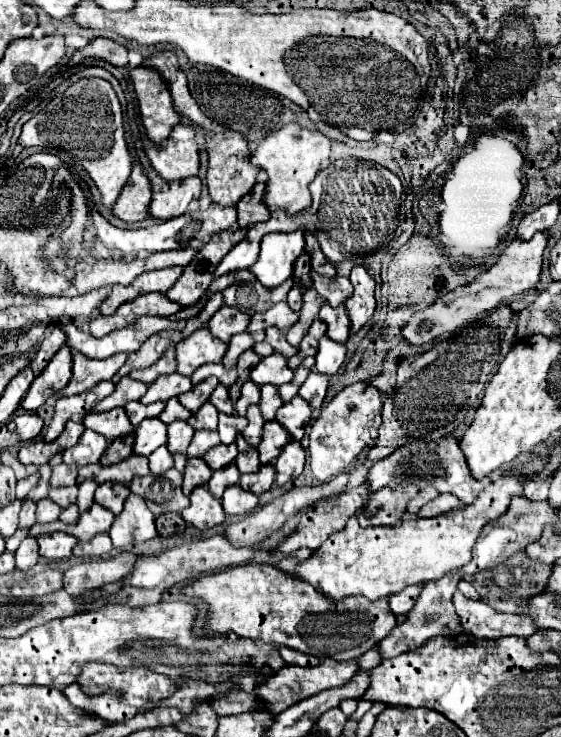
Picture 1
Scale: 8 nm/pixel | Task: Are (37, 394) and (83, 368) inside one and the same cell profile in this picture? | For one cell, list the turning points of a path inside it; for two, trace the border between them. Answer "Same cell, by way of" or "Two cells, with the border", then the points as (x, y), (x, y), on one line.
Two cells, with the border (52, 401), (53, 396), (56, 393), (59, 393), (62, 389), (64, 389), (64, 387), (68, 385), (70, 379), (72, 378), (72, 351)

